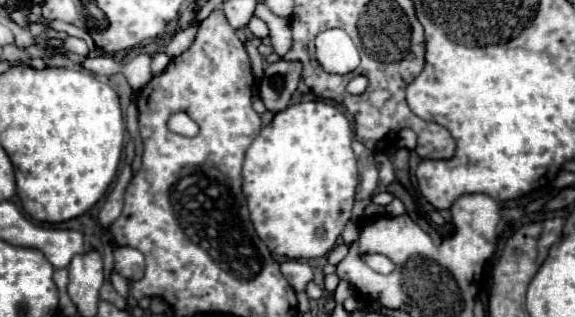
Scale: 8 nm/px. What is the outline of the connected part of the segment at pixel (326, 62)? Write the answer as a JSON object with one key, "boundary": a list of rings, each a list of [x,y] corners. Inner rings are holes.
{"boundary":[[[329,29],[315,39],[315,57],[319,65],[333,75],[345,75],[357,69],[359,49],[341,29]]]}

